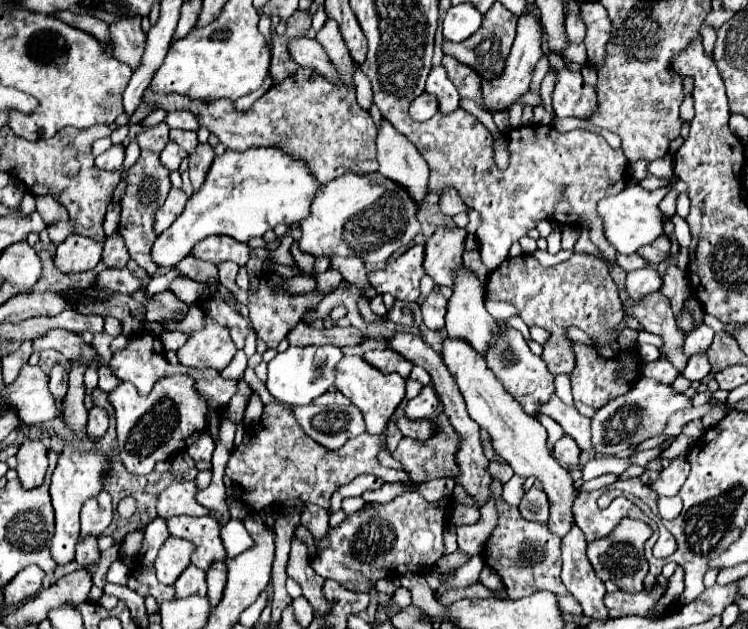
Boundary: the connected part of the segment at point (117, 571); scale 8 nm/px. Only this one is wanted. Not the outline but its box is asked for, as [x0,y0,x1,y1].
[107,560,129,586]

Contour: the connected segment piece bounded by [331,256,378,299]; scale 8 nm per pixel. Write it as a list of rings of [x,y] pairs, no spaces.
[[[335,256],[331,258],[333,260],[333,268],[341,270],[343,278],[347,282],[351,282],[355,288],[359,288],[363,295],[372,299],[377,296],[376,290],[369,284],[367,280],[367,268],[365,268],[365,262],[359,258],[359,256]]]

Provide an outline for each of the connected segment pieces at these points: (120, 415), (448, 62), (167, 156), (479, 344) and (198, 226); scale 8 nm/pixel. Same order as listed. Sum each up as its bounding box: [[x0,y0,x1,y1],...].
[[109,374,207,474],[443,56,481,104],[161,142,187,170],[445,264,499,354],[151,148,321,268]]

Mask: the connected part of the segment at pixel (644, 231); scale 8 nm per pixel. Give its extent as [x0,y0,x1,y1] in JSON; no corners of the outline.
[597,184,671,254]

